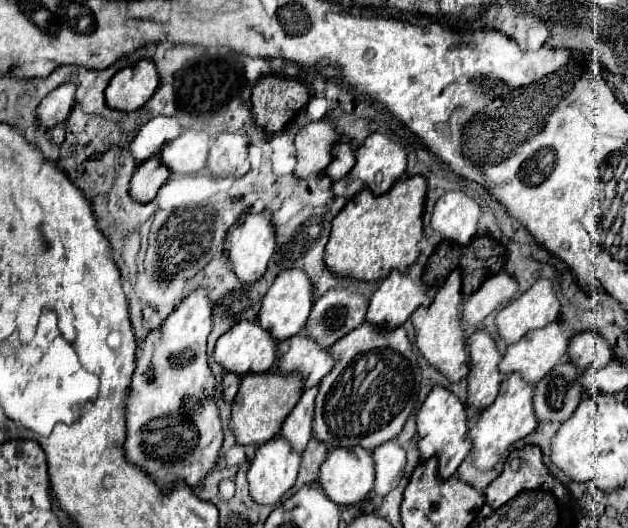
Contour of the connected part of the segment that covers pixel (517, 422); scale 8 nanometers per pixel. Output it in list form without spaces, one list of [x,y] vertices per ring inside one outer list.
[[[511,373],[503,383],[495,403],[479,413],[479,419],[473,429],[469,429],[469,439],[473,441],[473,465],[481,471],[491,469],[509,445],[527,437],[537,427],[537,419],[533,413],[533,385],[527,383],[519,373]]]

